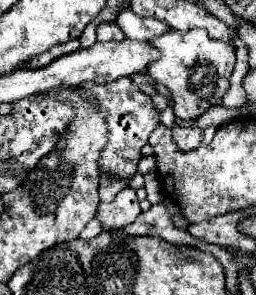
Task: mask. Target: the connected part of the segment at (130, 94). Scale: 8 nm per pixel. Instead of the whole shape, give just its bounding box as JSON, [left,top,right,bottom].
[75,77,161,179]

